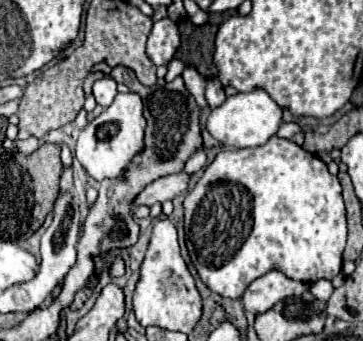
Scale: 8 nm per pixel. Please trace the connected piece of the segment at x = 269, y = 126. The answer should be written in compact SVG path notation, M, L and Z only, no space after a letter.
M254 89L250 93L236 93L234 97L228 97L220 107L212 109L206 121L206 129L224 147L244 149L264 145L272 135L276 135L280 123L282 109L272 101L272 97L264 89Z

